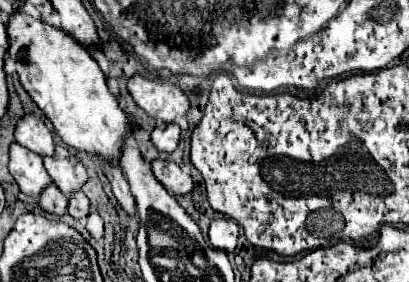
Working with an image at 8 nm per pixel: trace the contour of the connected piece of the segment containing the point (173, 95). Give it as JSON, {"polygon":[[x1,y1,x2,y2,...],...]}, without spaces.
{"polygon":[[139,74,129,78,127,90,151,118,163,122,175,122,179,116,187,116,189,112,189,98,185,92,175,84,151,82]]}

